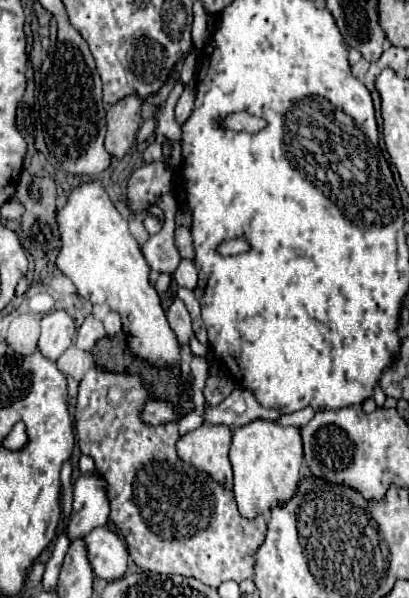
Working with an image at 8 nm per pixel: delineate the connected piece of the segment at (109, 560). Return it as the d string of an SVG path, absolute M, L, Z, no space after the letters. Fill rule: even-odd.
M96 527L84 537L88 561L98 579L114 581L124 575L128 563L128 551L122 539L108 527Z

